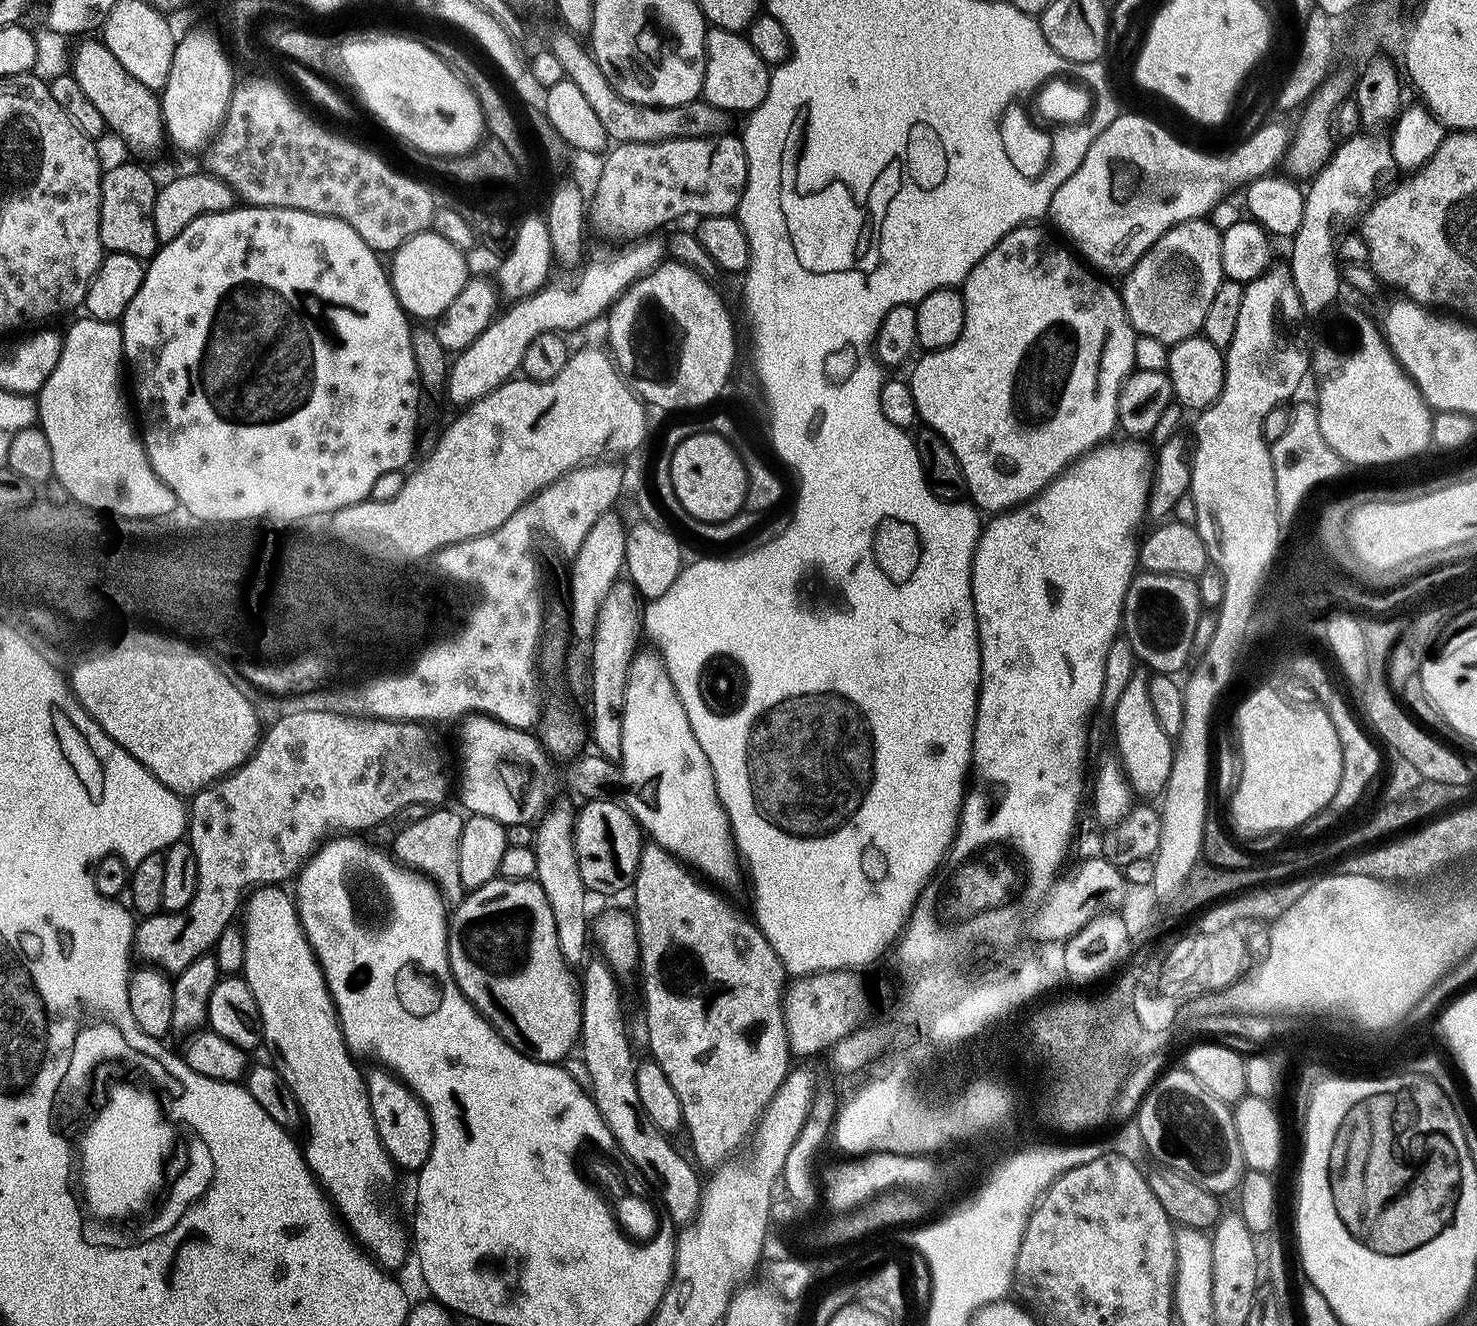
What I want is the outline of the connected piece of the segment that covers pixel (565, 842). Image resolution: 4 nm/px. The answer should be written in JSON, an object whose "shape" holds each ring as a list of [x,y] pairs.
{"shape":[[[557,804],[549,807],[534,828],[534,851],[537,858],[534,879],[542,886],[546,902],[550,902],[550,914],[554,914],[554,926],[558,930],[558,946],[562,950],[562,958],[570,966],[580,966],[589,955],[588,940],[590,944],[590,916],[588,920],[588,908],[584,905],[586,889],[582,874],[578,874],[578,858],[572,841],[573,809],[568,809],[564,804],[558,805],[557,808],[556,806]]]}

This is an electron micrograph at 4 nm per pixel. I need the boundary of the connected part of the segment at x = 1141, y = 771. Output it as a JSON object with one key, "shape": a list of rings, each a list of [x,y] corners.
{"shape":[[[1138,670],[1126,682],[1126,690],[1122,690],[1122,698],[1110,709],[1112,728],[1116,731],[1116,752],[1120,765],[1128,779],[1128,785],[1137,797],[1159,797],[1168,786],[1172,757],[1174,755],[1174,740],[1158,726],[1158,717],[1154,714],[1154,706],[1150,706],[1148,693],[1148,676]]]}

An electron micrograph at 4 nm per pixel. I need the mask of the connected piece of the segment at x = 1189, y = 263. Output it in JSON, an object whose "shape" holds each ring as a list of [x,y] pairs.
{"shape":[[[1201,218],[1176,224],[1162,238],[1158,238],[1152,249],[1123,277],[1124,288],[1119,289],[1119,294],[1124,300],[1128,321],[1141,337],[1149,336],[1163,346],[1171,346],[1197,335],[1203,329],[1206,310],[1210,310],[1210,302],[1214,302],[1218,286],[1226,279],[1222,266],[1222,232],[1210,221]]]}

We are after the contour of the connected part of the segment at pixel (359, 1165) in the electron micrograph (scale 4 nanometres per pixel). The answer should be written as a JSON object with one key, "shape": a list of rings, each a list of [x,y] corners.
{"shape":[[[261,886],[247,897],[246,903],[242,908],[242,916],[244,912],[244,924],[242,923],[242,935],[244,938],[244,967],[242,975],[244,981],[250,986],[250,990],[254,994],[254,1002],[258,1002],[258,1010],[262,1018],[262,1026],[264,1027],[264,1040],[272,1043],[272,1056],[274,1067],[280,1076],[286,1082],[286,1086],[294,1094],[297,1104],[300,1105],[300,1115],[302,1117],[303,1127],[308,1127],[308,1141],[303,1141],[302,1151],[304,1153],[304,1161],[308,1163],[308,1168],[316,1178],[316,1183],[324,1189],[329,1200],[332,1201],[333,1209],[338,1213],[339,1219],[346,1225],[347,1231],[353,1240],[364,1249],[367,1255],[371,1256],[381,1268],[385,1270],[396,1270],[404,1259],[410,1256],[410,1236],[400,1225],[400,1220],[380,1201],[380,1195],[391,1186],[396,1180],[398,1169],[393,1164],[392,1159],[388,1156],[388,1151],[382,1146],[380,1135],[376,1129],[374,1122],[374,1114],[370,1110],[370,1102],[368,1101],[368,1085],[366,1076],[363,1071],[356,1069],[357,1061],[354,1059],[353,1053],[348,1051],[348,1043],[344,1041],[344,1035],[340,1029],[340,1020],[336,1017],[336,1007],[332,1001],[330,990],[324,981],[324,972],[320,969],[320,963],[316,961],[316,955],[312,953],[312,947],[308,945],[308,940],[304,937],[304,928],[300,924],[300,916],[296,913],[296,901],[291,895],[288,896],[283,892],[280,886]]]}

